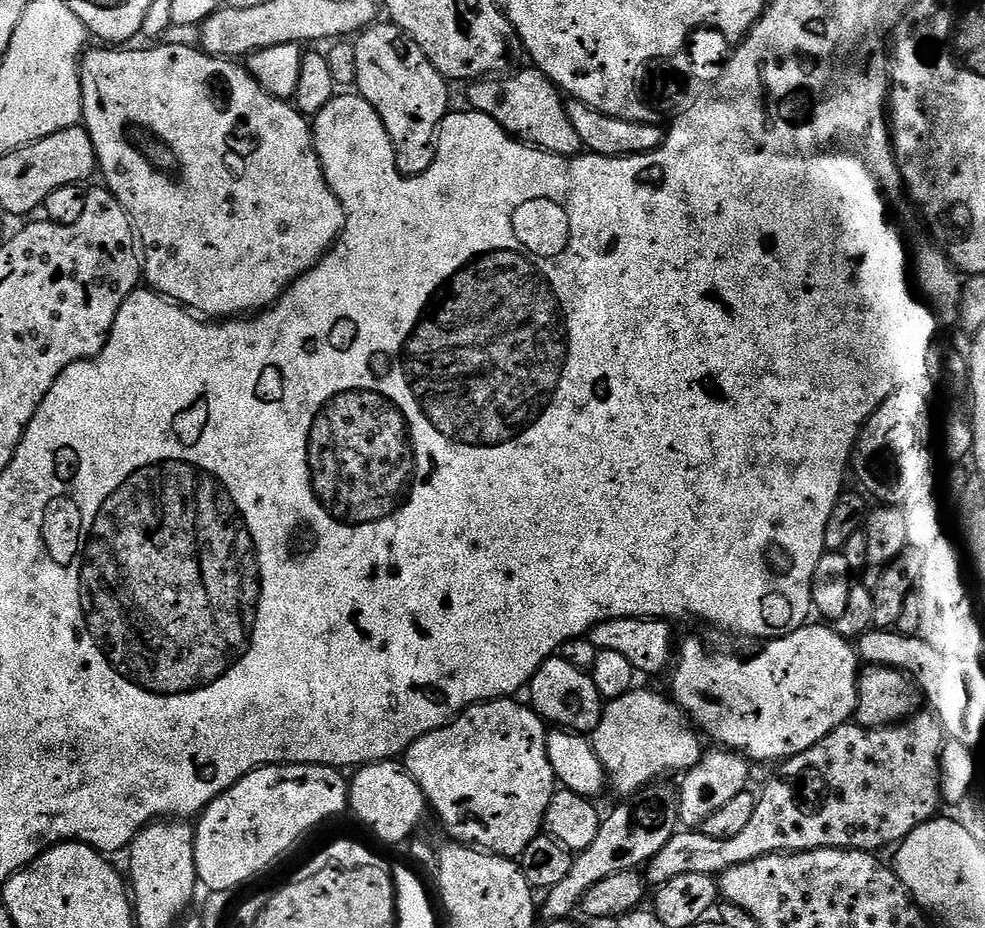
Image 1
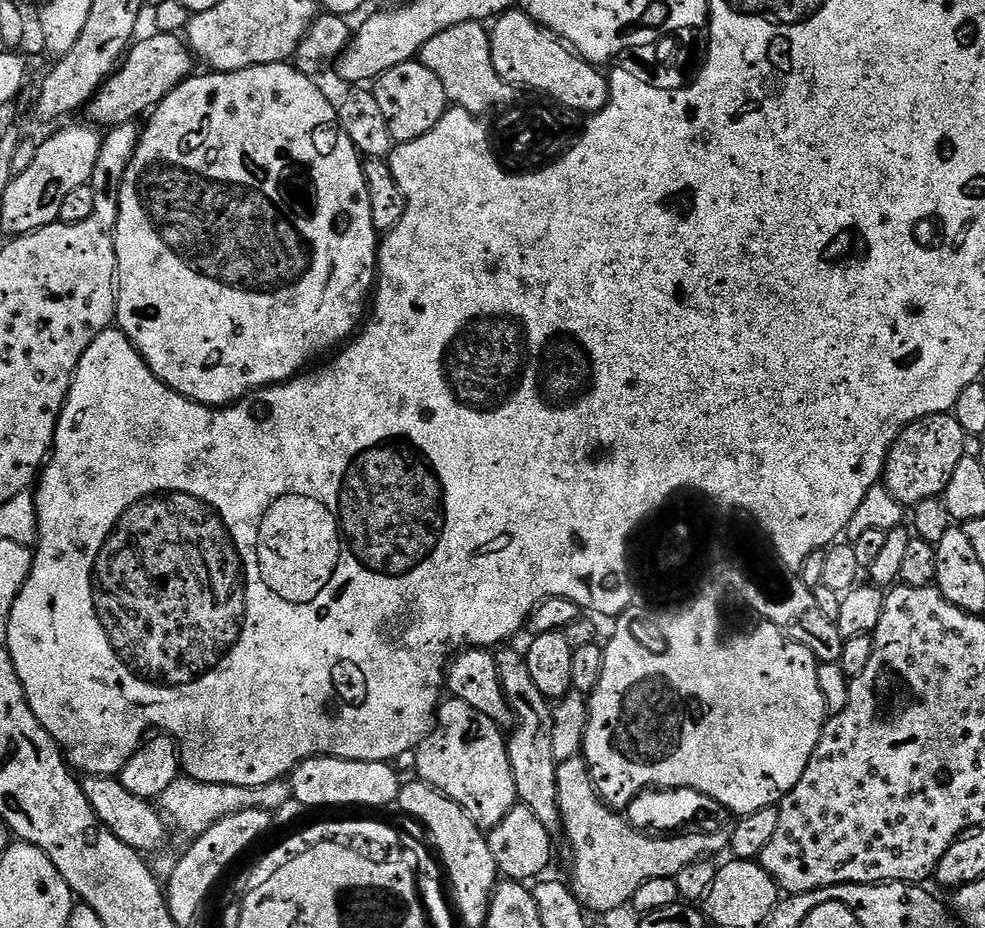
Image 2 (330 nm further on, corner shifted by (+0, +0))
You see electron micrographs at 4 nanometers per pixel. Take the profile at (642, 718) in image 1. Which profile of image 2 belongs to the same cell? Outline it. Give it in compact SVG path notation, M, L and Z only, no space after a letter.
M573 758L560 760L556 765L558 774L558 802L560 813L564 819L563 835L568 836L568 844L572 847L572 864L576 869L570 879L572 893L579 898L581 904L596 912L612 912L615 908L627 905L642 886L650 878L674 878L682 870L691 868L693 864L711 857L711 852L725 851L726 844L712 834L672 834L667 838L653 838L651 835L637 832L619 811L608 807L600 798L592 774L588 771L583 759Z

